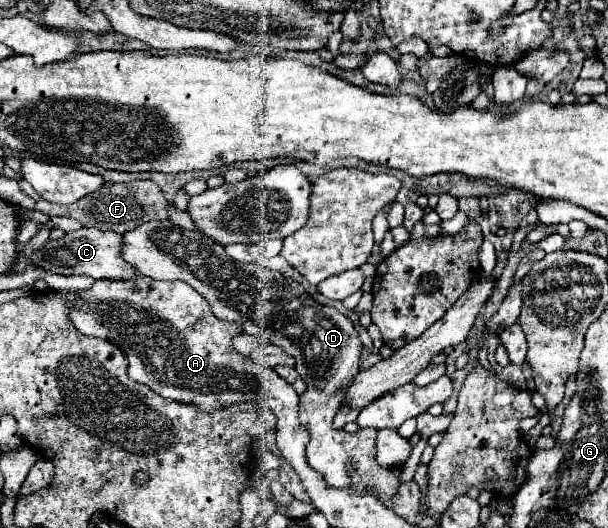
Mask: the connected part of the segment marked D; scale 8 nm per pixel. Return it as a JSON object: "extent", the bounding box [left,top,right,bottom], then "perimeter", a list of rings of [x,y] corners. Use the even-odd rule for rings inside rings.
{"extent":[120,220,402,508],"perimeter":[[[154,220],[138,226],[136,230],[130,230],[122,234],[122,246],[120,254],[130,266],[134,266],[142,276],[150,276],[154,280],[182,280],[190,284],[196,292],[200,292],[212,306],[212,312],[216,318],[222,318],[226,322],[236,322],[244,328],[246,334],[258,334],[266,336],[274,346],[280,346],[286,354],[296,358],[296,370],[298,374],[308,382],[308,390],[300,396],[300,422],[310,432],[310,442],[306,446],[306,460],[310,468],[314,468],[318,474],[322,474],[328,488],[352,488],[354,494],[366,494],[366,490],[372,490],[378,494],[380,502],[388,508],[392,508],[392,498],[398,494],[400,488],[400,474],[402,468],[390,468],[380,466],[376,462],[376,430],[374,432],[340,432],[332,426],[332,418],[336,416],[344,386],[358,374],[360,370],[360,354],[362,354],[362,342],[358,338],[358,332],[350,318],[340,314],[336,308],[322,306],[314,302],[306,292],[304,286],[298,284],[292,278],[286,278],[278,272],[272,272],[268,268],[256,268],[254,264],[236,262],[226,252],[224,246],[214,242],[208,236],[202,236],[200,232],[188,232],[180,226],[172,224],[170,220]]]}

